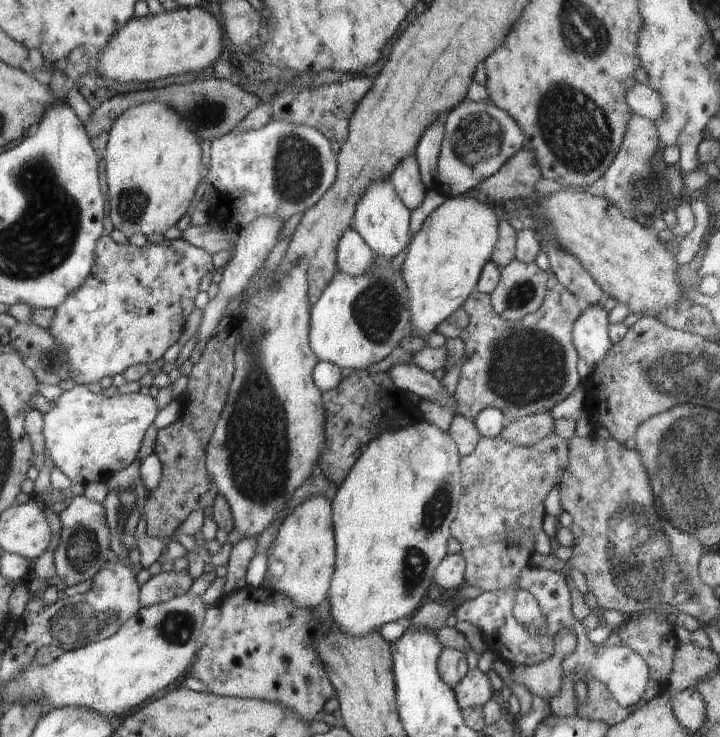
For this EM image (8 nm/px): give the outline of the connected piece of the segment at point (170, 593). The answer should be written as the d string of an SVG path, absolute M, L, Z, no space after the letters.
M175 569L152 575L145 584L140 585L140 606L144 608L162 604L171 598L187 594L193 582L189 572L182 573Z

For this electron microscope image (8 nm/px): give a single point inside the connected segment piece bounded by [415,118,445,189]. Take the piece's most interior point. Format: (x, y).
(427, 152)

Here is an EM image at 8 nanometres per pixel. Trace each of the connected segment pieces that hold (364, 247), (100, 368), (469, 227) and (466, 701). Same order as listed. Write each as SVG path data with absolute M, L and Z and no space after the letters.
M350 228L342 234L338 242L337 267L348 276L366 274L374 264L374 253L358 234L358 231Z
M102 235L96 244L92 274L80 288L72 290L64 302L55 309L48 332L64 346L70 378L76 385L98 382L104 376L114 376L134 364L151 364L164 356L170 346L177 342L184 330L186 318L195 308L194 300L200 288L200 280L213 270L212 255L203 248L196 248L182 238L164 239L158 244L136 247L130 243L115 242L110 235Z
M475 193L446 197L424 220L404 255L402 278L408 288L412 335L428 336L475 290L484 265L498 242L498 216Z
M478 667L468 669L466 676L453 688L460 710L475 706L484 706L495 698L487 673Z

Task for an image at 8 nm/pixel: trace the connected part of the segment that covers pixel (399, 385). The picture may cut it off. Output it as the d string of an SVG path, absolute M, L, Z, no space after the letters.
M414 363L396 364L387 371L392 378L395 389L400 391L412 392L419 398L428 398L444 408L451 408L455 413L456 401L453 395L447 392L440 381L430 372L422 370Z

